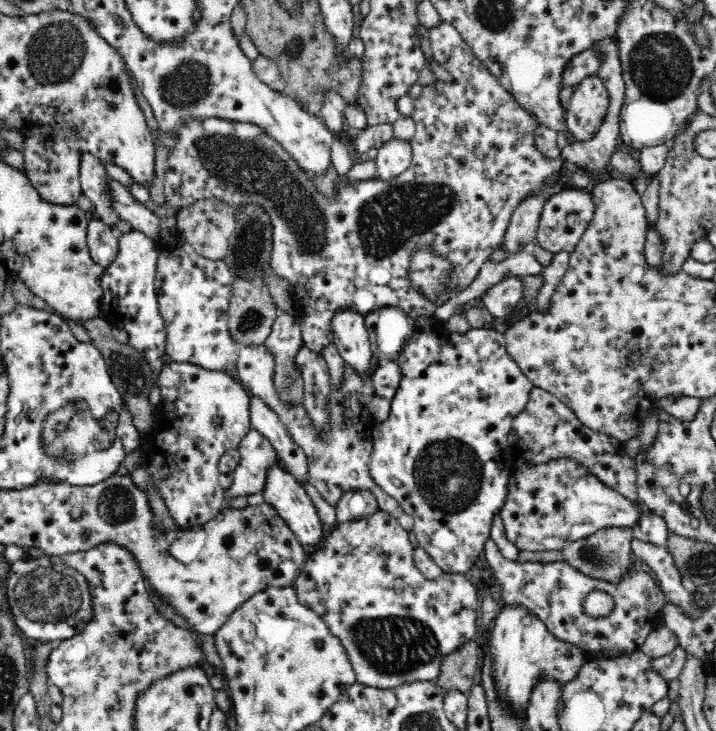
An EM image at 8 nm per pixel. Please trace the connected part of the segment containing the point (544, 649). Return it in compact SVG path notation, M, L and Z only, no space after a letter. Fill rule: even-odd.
M504 603L496 614L490 641L493 644L494 669L497 685L502 697L513 703L515 708L526 712L530 691L534 688L540 673L549 674L549 680L563 684L574 680L584 664L581 651L572 643L556 640L544 621L522 603Z

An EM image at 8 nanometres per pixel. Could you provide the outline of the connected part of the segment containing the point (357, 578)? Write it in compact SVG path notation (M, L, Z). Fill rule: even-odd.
M381 509L376 514L360 520L339 522L325 542L322 543L321 547L305 560L301 571L294 580L294 585L297 588L298 599L320 614L326 621L326 624L328 624L328 627L330 627L330 631L342 641L342 645L348 651L348 656L350 661L352 661L357 682L360 684L386 690L398 688L398 686L402 685L412 685L418 681L436 682L440 677L444 659L448 655L458 652L467 643L474 642L476 616L478 616L478 612L476 612L478 610L478 591L474 584L465 575L460 573L451 575L443 572L436 578L427 579L413 561L413 548L408 540L408 531L402 528L393 516L390 516L390 514Z

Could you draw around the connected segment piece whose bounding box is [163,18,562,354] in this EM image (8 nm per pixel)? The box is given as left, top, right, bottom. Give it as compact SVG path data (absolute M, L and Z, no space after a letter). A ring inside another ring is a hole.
M440 18L435 25L428 29L428 32L430 32L428 34L428 42L430 42L430 50L432 50L432 59L442 67L446 67L454 75L454 82L450 84L438 79L434 83L424 86L420 97L414 100L415 110L412 119L415 122L415 133L408 142L411 146L411 151L414 153L414 159L411 161L411 165L400 176L394 176L392 180L382 182L373 178L366 181L350 180L346 182L343 178L337 182L333 196L326 199L326 197L322 197L322 194L316 193L313 185L314 179L304 175L294 160L291 159L291 156L284 152L283 148L274 139L271 139L262 129L253 124L226 120L217 116L206 117L205 119L187 117L186 121L183 121L174 128L174 146L168 149L165 168L163 169L163 192L166 194L166 208L170 212L177 214L177 212L180 212L186 206L194 204L196 200L202 200L202 198L220 198L235 207L244 206L244 204L260 204L268 211L274 224L271 267L274 272L278 273L278 276L286 278L291 286L293 286L296 298L296 322L301 327L303 344L312 352L321 354L328 344L332 344L330 319L333 317L334 312L347 305L354 307L362 314L366 314L376 307L395 306L412 318L419 317L420 315L432 315L433 310L440 303L443 303L447 298L450 298L460 289L469 285L476 278L482 264L487 263L488 257L503 243L511 215L514 208L517 208L518 204L522 202L522 198L526 198L528 193L534 192L536 188L540 188L543 178L562 166L562 159L560 157L552 160L542 158L542 155L534 148L534 129L538 123L535 122L533 116L530 116L523 108L520 108L514 97L498 82L498 79L490 72L490 69L486 68L484 63L476 58L476 55L472 53L472 49L458 32L458 29L452 26L450 21ZM420 245L432 245L434 250L444 254L455 267L452 274L453 280L450 282L450 291L444 292L440 296L438 303L431 303L429 300L426 300L423 294L415 291L410 286L410 281L407 279L407 269L410 268L410 254L414 247Z

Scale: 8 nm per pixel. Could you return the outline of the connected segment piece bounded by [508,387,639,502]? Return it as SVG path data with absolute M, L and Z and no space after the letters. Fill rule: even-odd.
M533 387L530 391L526 406L513 418L508 442L509 460L514 470L543 467L556 460L570 459L604 486L639 502L636 490L638 466L624 448L627 441L618 442L612 435L588 428L560 399L542 388Z

